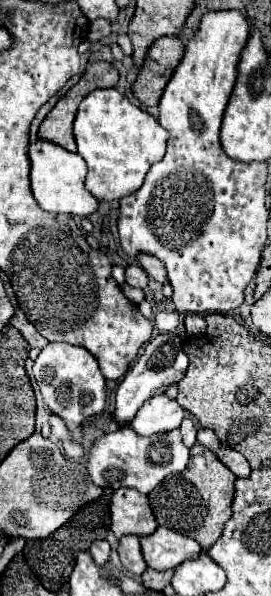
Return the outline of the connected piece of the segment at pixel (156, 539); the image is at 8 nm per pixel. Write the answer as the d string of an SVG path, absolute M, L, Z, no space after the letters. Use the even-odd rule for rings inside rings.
M158 527L154 535L140 539L140 543L146 565L156 571L176 569L184 561L198 559L200 555L200 545L194 539L174 533L166 527Z

